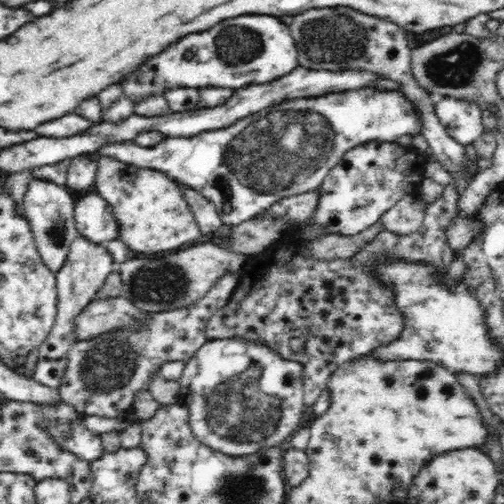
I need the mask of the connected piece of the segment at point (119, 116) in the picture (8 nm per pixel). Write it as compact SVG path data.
M111 85L97 94L101 108L100 123L121 123L135 114L134 103L122 93L121 86Z

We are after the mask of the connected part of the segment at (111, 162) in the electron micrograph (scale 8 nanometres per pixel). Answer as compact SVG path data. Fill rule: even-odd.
M100 156L96 163L94 192L109 204L119 222L119 239L129 250L152 256L164 250L178 250L202 236L180 183L163 172L140 168L109 156Z

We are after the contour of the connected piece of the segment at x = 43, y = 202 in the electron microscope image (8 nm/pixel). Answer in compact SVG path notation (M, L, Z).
M34 178L30 180L22 200L23 216L32 229L36 248L42 257L43 263L53 273L56 273L64 266L72 242L80 236L73 217L75 200L71 197L65 185Z

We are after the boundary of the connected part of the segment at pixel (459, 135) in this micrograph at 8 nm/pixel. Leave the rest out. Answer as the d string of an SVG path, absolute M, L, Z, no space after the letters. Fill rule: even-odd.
M444 97L435 104L440 122L460 145L473 144L483 133L482 111L477 103L452 97Z

